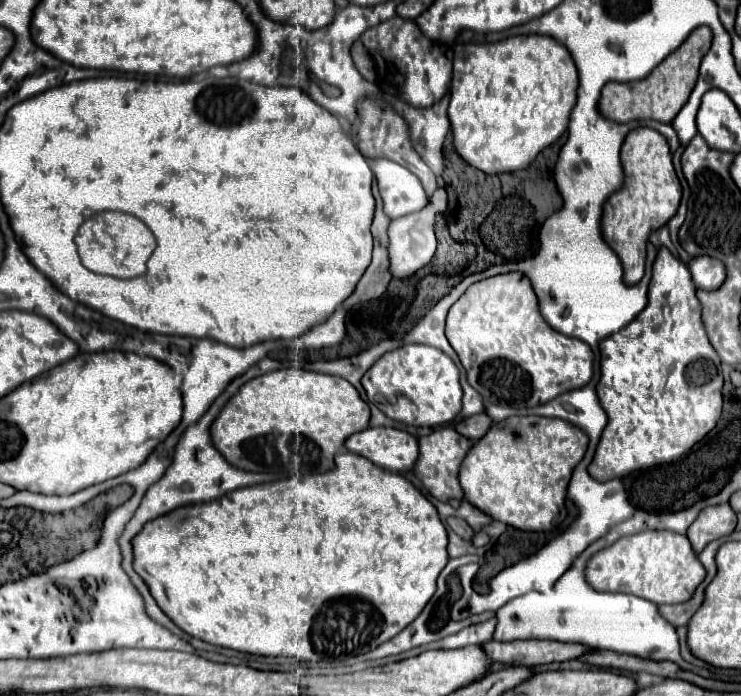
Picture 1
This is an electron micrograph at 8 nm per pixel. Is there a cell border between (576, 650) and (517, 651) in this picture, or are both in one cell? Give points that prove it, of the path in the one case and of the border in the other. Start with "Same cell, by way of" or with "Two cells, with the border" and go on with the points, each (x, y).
Same cell, by way of (547, 649)

